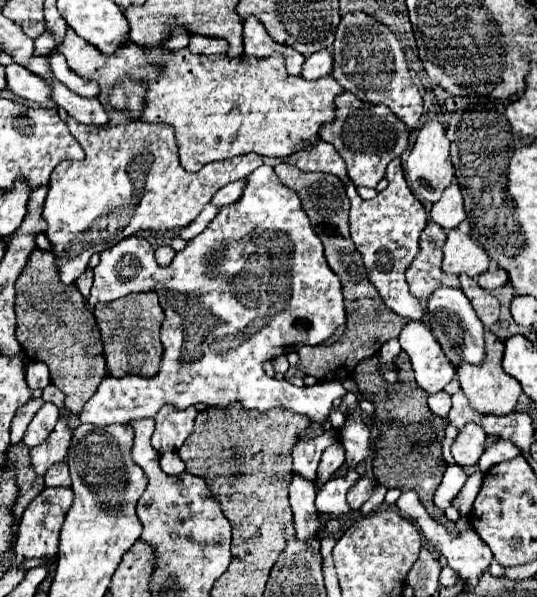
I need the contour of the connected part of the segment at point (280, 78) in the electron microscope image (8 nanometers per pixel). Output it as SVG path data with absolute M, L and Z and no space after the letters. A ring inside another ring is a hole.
M72 28L66 30L66 38L54 48L54 52L62 54L68 60L70 70L78 76L100 84L98 100L114 124L128 124L134 120L126 110L110 106L110 90L118 86L118 80L130 76L146 86L140 120L166 122L174 128L180 162L188 172L200 170L208 162L248 152L286 156L292 154L302 140L316 142L318 128L334 120L334 98L342 92L342 86L338 86L332 76L310 82L302 76L290 76L282 56L256 60L250 56L230 58L226 54L196 56L186 48L154 48L152 54L162 62L162 66L158 66L150 64L144 48L134 42L124 42L114 54L102 54Z

